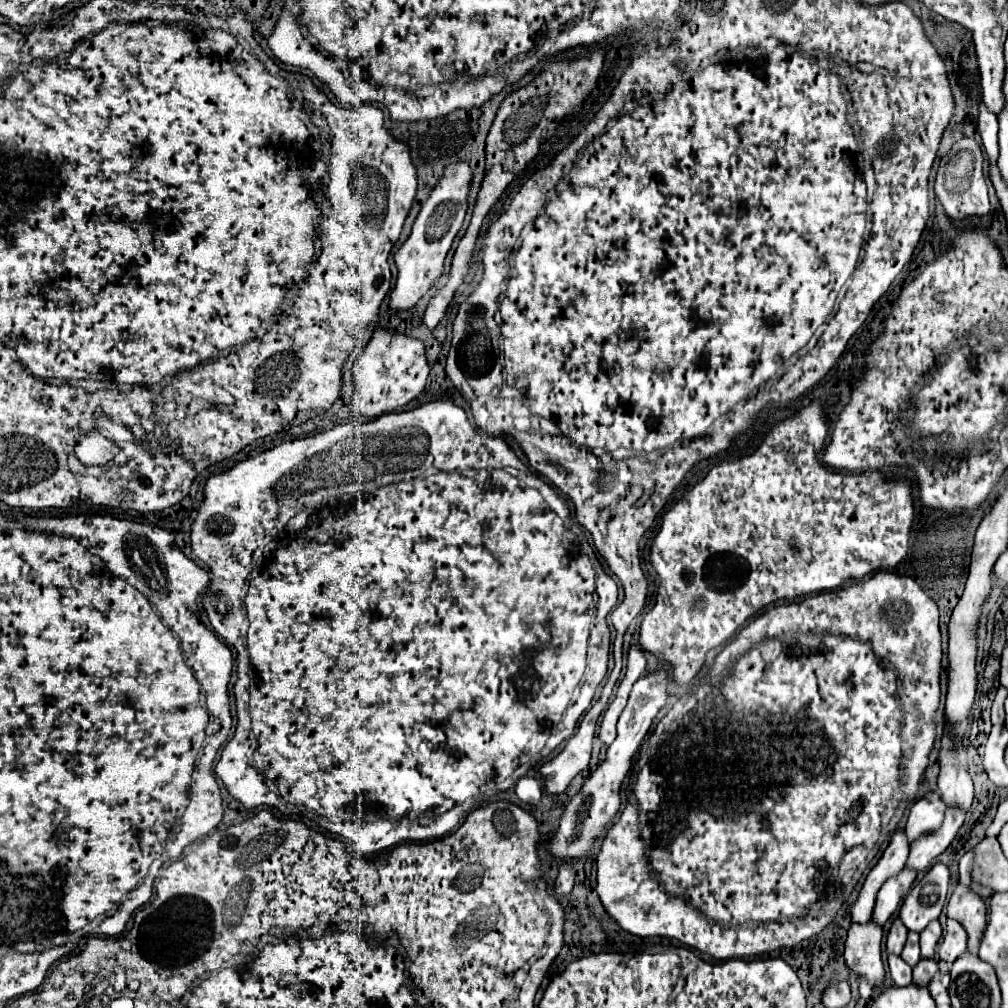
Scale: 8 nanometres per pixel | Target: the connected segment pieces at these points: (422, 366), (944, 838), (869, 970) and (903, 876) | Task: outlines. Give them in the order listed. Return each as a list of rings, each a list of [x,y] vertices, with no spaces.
[[[377,328],[371,342],[365,346],[361,358],[353,364],[351,370],[355,380],[355,394],[349,406],[351,412],[367,418],[379,416],[383,412],[391,412],[395,408],[405,406],[407,402],[411,402],[423,392],[429,376],[425,344],[409,336],[403,336],[403,334],[393,336],[391,332]]]
[[[947,810],[943,826],[935,834],[921,836],[919,840],[915,840],[915,844],[911,844],[911,852],[909,852],[905,868],[909,868],[917,874],[929,870],[931,864],[937,860],[937,856],[943,854],[949,848],[949,844],[953,842],[953,838],[957,836],[957,832],[963,824],[963,818],[965,816],[959,810]]]
[[[851,924],[845,940],[845,964],[857,976],[865,976],[873,988],[881,988],[885,980],[885,968],[881,960],[881,936],[883,930],[869,924]]]
[[[903,870],[895,878],[887,880],[887,884],[879,890],[875,912],[873,912],[873,922],[879,926],[885,926],[885,922],[899,910],[903,898],[909,894],[911,884],[915,882],[917,874]]]

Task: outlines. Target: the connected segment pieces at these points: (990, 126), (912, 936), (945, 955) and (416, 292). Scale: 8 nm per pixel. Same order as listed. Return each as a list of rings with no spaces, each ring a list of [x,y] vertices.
[[[979,72],[977,76],[977,92],[979,92],[979,116],[977,116],[977,128],[983,140],[983,148],[989,154],[989,162],[995,164],[995,158],[999,156],[999,146],[997,146],[997,116],[983,104],[981,100],[981,86],[979,86]]]
[[[909,932],[909,938],[907,938],[907,944],[905,944],[905,948],[903,948],[901,958],[903,958],[911,968],[921,960],[921,956],[919,956],[919,934]]]
[[[947,920],[947,928],[939,946],[939,956],[947,962],[957,960],[967,950],[967,932],[957,920]]]
[[[467,162],[449,164],[443,170],[443,176],[435,184],[435,188],[431,190],[429,198],[423,202],[421,212],[413,224],[411,236],[395,252],[395,264],[397,264],[399,276],[397,276],[395,288],[391,292],[391,308],[393,310],[413,308],[417,304],[417,300],[431,288],[431,284],[441,274],[445,256],[451,248],[451,242],[459,234],[463,218],[467,214],[467,196],[471,190],[471,180],[473,180],[473,168],[469,168]]]

